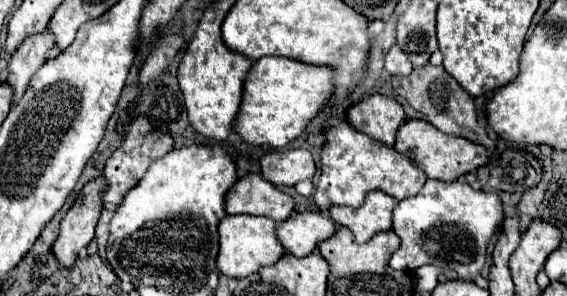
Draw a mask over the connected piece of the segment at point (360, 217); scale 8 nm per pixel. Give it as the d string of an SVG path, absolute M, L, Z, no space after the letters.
M371 191L359 209L333 207L329 209L329 217L333 217L335 223L351 229L357 243L365 243L375 233L391 229L395 205L397 205L395 197L389 197L387 193L381 191Z

